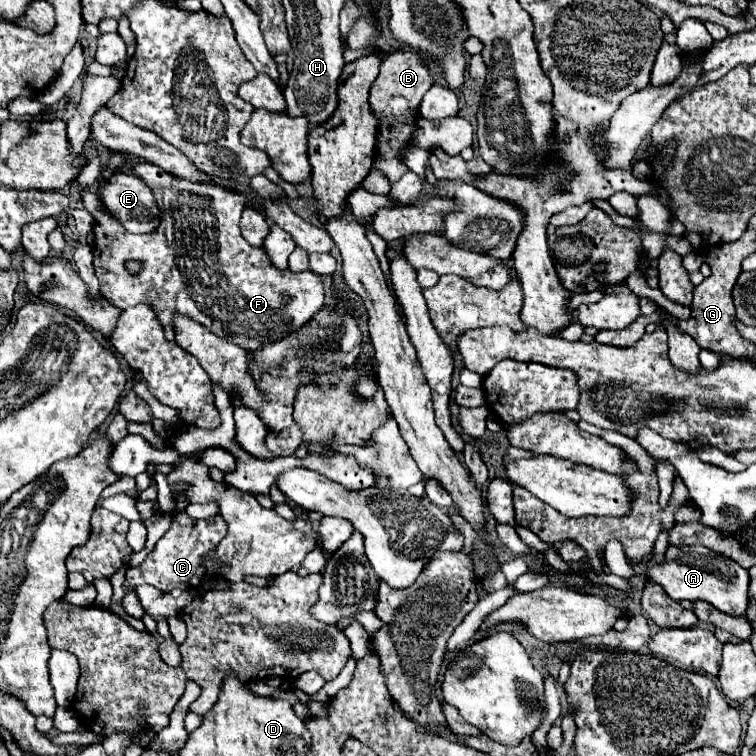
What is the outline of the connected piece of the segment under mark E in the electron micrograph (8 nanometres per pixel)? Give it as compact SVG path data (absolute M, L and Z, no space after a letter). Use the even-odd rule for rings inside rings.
M115 174L101 190L107 212L131 234L149 234L159 226L159 206L151 188L137 176Z

